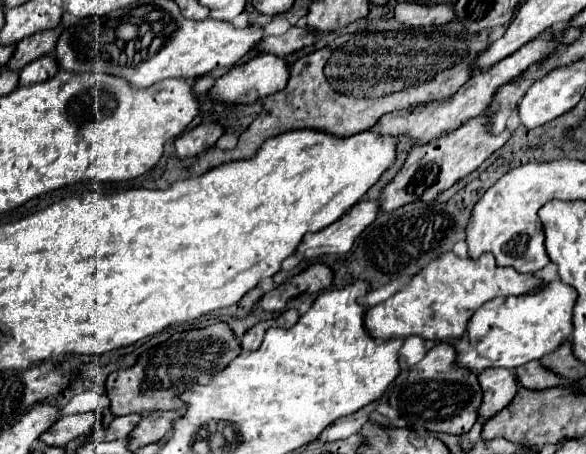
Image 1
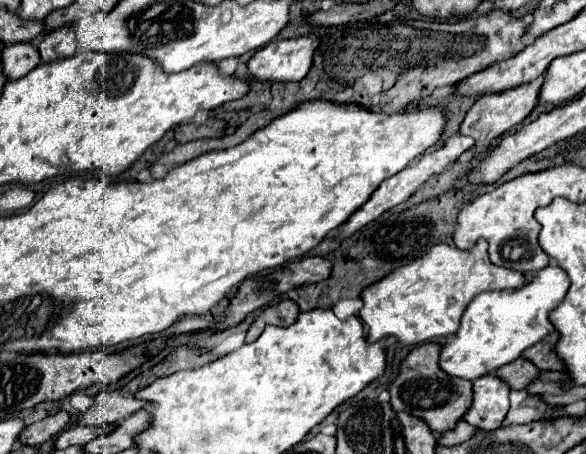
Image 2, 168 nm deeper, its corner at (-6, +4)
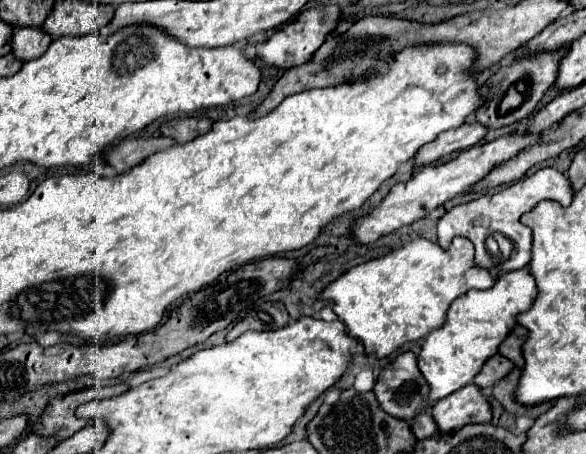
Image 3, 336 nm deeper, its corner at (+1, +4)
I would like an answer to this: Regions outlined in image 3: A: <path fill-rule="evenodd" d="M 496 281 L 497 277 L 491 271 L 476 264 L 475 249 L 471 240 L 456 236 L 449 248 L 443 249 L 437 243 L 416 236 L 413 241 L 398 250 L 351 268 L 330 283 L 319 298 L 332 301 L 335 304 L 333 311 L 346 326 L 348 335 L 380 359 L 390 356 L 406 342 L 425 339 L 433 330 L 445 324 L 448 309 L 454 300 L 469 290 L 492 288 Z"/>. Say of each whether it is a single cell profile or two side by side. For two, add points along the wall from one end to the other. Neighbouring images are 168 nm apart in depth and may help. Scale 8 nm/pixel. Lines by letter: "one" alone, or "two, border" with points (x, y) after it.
A: one

